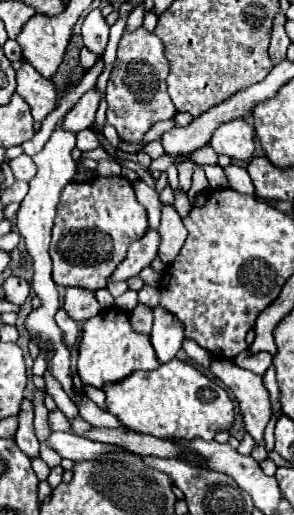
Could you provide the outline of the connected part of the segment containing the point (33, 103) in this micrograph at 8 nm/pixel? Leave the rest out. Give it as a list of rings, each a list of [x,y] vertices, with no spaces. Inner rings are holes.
[[[20,57],[20,61],[22,67],[16,71],[16,81],[18,81],[16,93],[30,105],[32,117],[36,121],[44,121],[46,115],[52,109],[56,109],[58,87],[50,79],[38,75],[38,71],[34,71],[34,67],[24,57]]]

